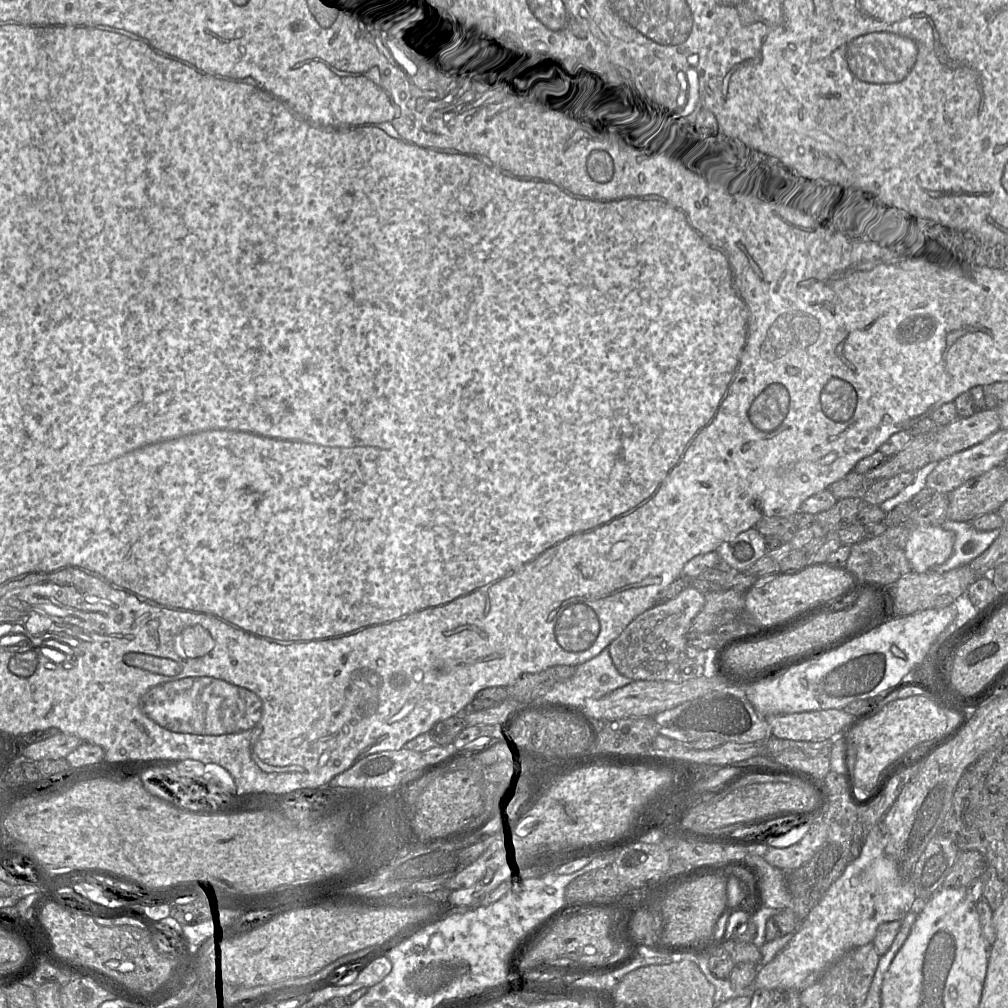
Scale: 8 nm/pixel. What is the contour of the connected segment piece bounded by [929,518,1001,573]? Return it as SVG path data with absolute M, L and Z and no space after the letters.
M948 518L941 526L954 533L954 546L951 556L943 564L929 569L936 573L944 573L961 565L969 564L988 549L1001 533L1000 528L979 531L969 522L959 522Z

